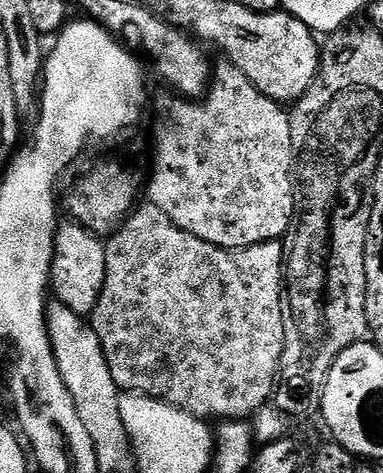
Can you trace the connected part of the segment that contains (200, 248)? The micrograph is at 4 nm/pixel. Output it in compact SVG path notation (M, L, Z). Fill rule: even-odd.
M144 200L133 209L126 221L120 225L119 230L107 239L104 251L106 252L106 280L102 288L102 296L98 300L94 312L90 315L90 325L92 331L95 332L98 336L98 340L102 344L102 352L106 356L106 364L110 368L110 376L114 376L114 384L117 390L130 394L144 394L147 398L156 398L159 402L167 404L167 406L184 410L187 414L192 414L196 418L203 418L205 420L213 420L212 418L216 418L215 420L248 420L252 418L250 416L255 410L262 409L267 402L269 405L270 399L273 397L276 389L276 375L280 368L280 357L284 351L284 316L286 306L282 301L282 287L284 284L284 268L286 265L286 246L283 241L277 240L274 242L254 244L253 246L247 246L245 250L223 250L214 244L206 244L206 240L198 240L198 236L194 236L190 232L182 232L182 228L178 228L178 224L174 224L170 220L170 216L166 216L166 212L162 212L162 208L158 208L153 202Z

